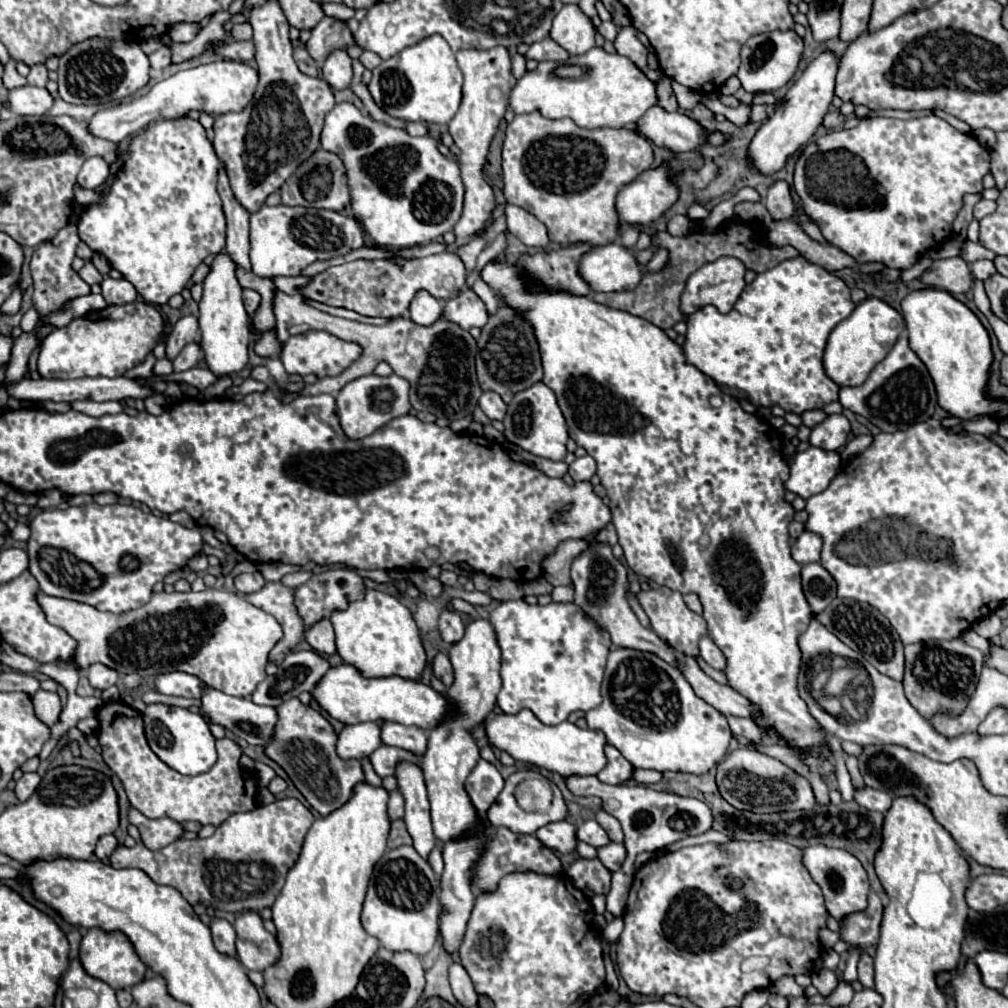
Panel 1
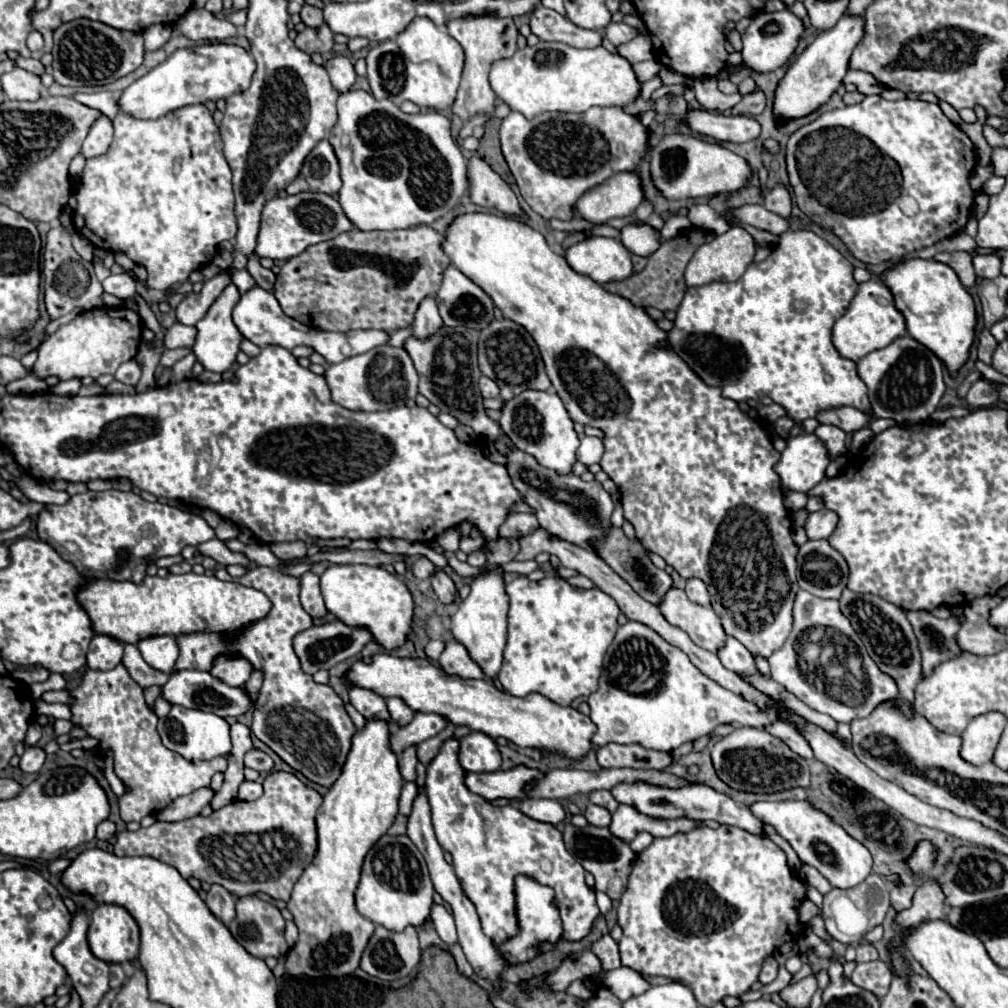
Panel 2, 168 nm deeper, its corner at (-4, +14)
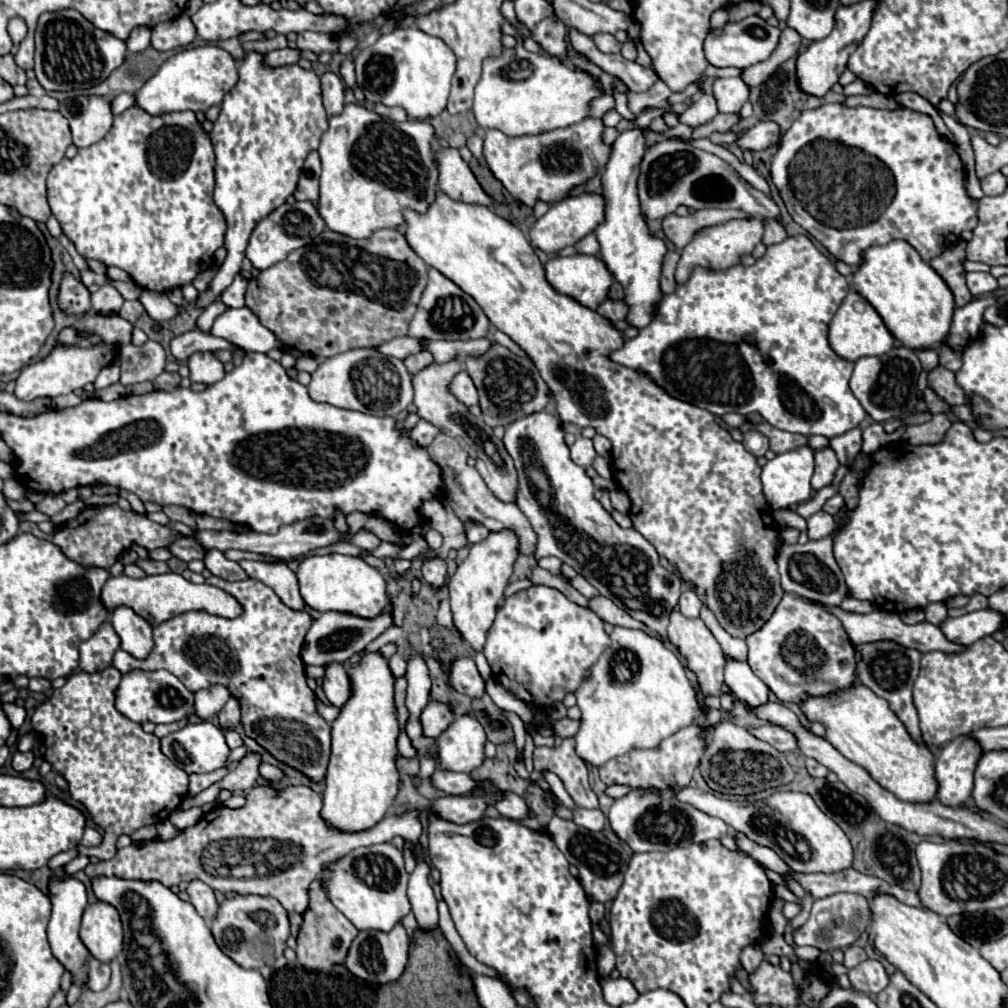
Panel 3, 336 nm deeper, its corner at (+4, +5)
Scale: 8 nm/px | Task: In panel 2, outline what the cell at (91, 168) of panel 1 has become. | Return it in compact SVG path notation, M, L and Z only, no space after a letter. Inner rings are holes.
M100 114L94 124L90 126L90 132L82 144L82 154L86 158L94 158L94 156L100 156L102 152L106 152L106 148L110 146L110 140L112 140L112 120L104 114Z

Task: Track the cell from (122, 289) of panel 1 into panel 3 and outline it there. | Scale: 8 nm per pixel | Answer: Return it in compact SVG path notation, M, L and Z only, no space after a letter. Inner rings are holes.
M104 285L96 293L92 293L92 307L96 313L114 315L120 311L122 303L124 303L124 297L110 285Z

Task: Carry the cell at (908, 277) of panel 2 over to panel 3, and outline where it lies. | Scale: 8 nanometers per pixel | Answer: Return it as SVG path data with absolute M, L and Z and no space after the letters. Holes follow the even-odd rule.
M906 241L866 249L864 263L852 275L856 291L880 313L888 331L910 349L940 349L946 345L954 315L954 295L950 287L920 259L918 251Z

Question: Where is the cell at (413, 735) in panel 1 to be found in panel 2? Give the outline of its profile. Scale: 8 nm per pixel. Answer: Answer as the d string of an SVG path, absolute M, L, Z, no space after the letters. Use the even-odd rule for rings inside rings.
M348 686L348 696L350 696L350 704L364 716L364 718L380 718L380 720L390 720L390 724L394 724L392 722L392 718L390 718L390 714L388 714L388 710L386 710L386 700L382 698L382 696L378 696L378 694L374 694L372 690L366 690L366 688L360 688L360 686Z

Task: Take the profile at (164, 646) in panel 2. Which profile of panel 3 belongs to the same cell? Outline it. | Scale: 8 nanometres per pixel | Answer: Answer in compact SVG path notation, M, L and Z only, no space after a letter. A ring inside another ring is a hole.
M118 607L112 611L110 623L120 637L120 647L126 653L138 659L146 659L150 655L150 649L154 649L150 623L146 623L128 607Z

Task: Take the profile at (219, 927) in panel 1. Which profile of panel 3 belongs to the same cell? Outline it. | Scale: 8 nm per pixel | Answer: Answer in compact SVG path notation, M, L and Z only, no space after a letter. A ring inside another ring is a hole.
M196 879L196 881L190 881L188 895L190 895L190 903L194 905L200 917L204 917L206 921L212 921L216 917L218 901L214 895L214 889L210 889L206 883Z

